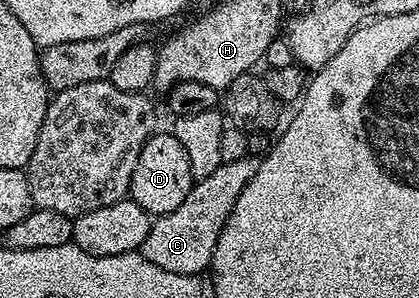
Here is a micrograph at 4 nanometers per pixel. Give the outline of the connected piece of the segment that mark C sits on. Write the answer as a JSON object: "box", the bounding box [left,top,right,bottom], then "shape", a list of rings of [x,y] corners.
{"box":[141,153,260,277],"shape":[[[248,153],[241,161],[222,163],[209,177],[194,180],[189,189],[189,197],[173,209],[173,213],[152,218],[149,237],[145,237],[141,253],[145,261],[153,261],[161,271],[177,273],[184,277],[199,275],[208,270],[213,257],[213,249],[217,245],[217,237],[221,237],[221,229],[233,213],[233,205],[237,205],[237,197],[245,189],[245,185],[257,173],[260,160]]]}

